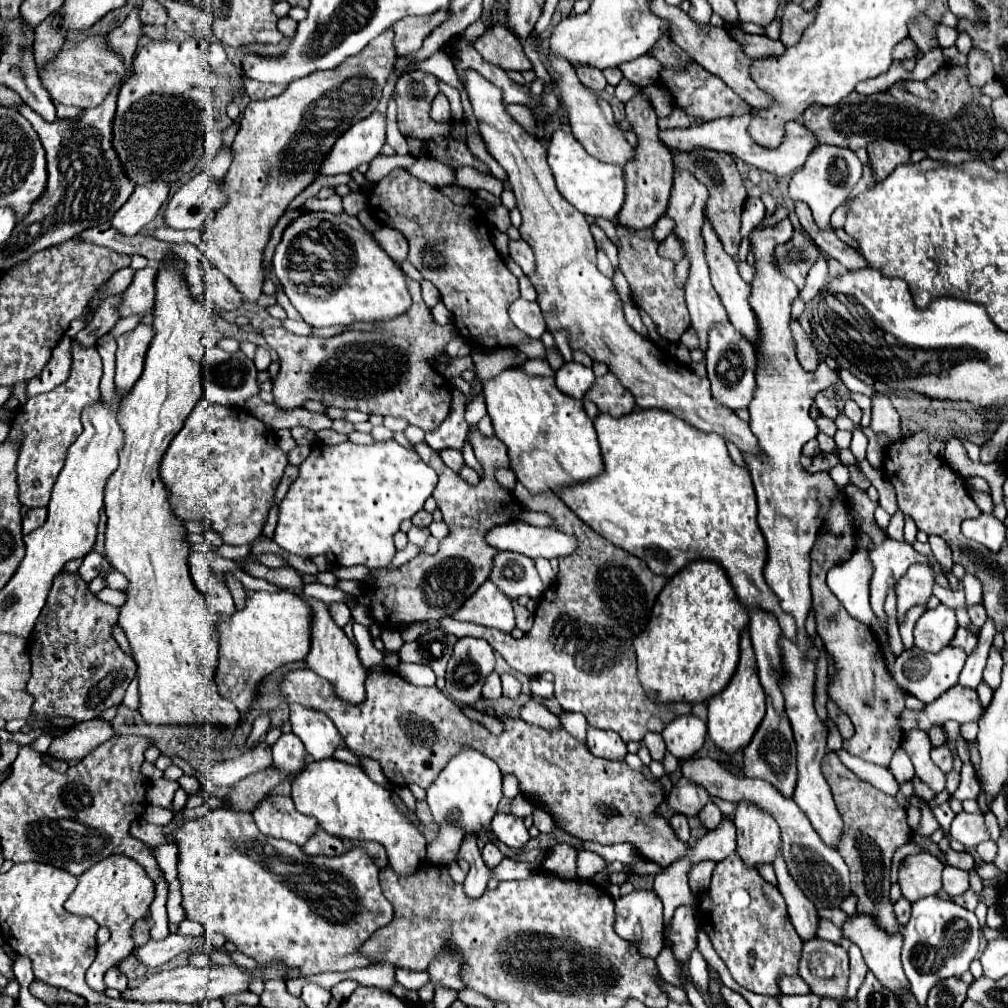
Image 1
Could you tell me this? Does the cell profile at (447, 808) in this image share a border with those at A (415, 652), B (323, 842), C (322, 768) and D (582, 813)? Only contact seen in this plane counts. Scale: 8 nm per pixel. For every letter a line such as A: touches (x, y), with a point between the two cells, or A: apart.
A: apart
B: apart
C: touches (425, 851)
D: touches (472, 748)

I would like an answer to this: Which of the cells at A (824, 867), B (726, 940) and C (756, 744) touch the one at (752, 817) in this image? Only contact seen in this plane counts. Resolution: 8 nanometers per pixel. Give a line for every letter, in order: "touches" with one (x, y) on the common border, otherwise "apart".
A: touches (770, 814)
B: touches (743, 861)
C: apart

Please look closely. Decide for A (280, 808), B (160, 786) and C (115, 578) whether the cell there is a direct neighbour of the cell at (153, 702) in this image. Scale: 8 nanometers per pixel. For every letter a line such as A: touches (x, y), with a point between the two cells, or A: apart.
A: apart
B: apart
C: touches (124, 576)

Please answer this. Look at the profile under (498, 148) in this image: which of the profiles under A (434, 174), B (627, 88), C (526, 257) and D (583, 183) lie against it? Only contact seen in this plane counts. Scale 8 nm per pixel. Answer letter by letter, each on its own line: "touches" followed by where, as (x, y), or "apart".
A: apart
B: apart
C: touches (534, 255)
D: touches (558, 189)

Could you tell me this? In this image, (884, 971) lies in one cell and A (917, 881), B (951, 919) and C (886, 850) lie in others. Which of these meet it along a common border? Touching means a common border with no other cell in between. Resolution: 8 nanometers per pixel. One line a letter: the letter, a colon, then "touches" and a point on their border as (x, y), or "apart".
A: apart
B: touches (901, 962)
C: touches (876, 923)

